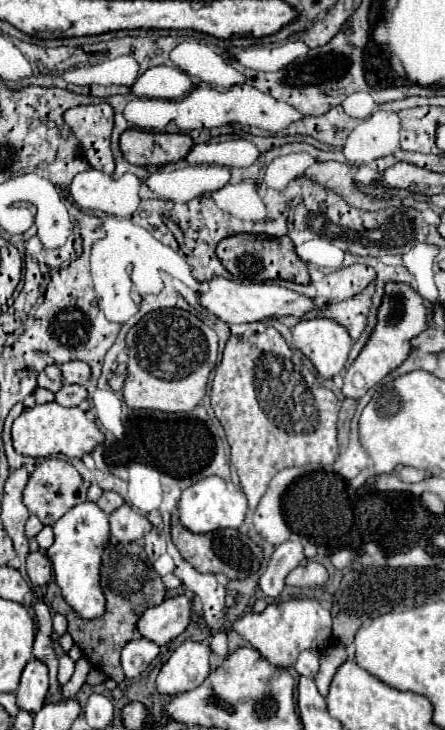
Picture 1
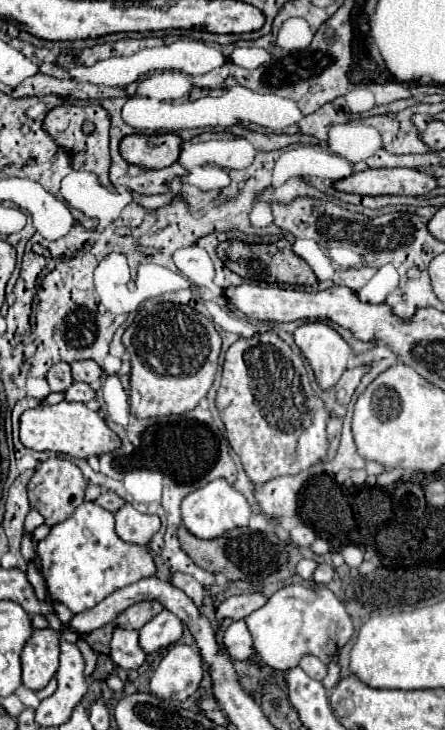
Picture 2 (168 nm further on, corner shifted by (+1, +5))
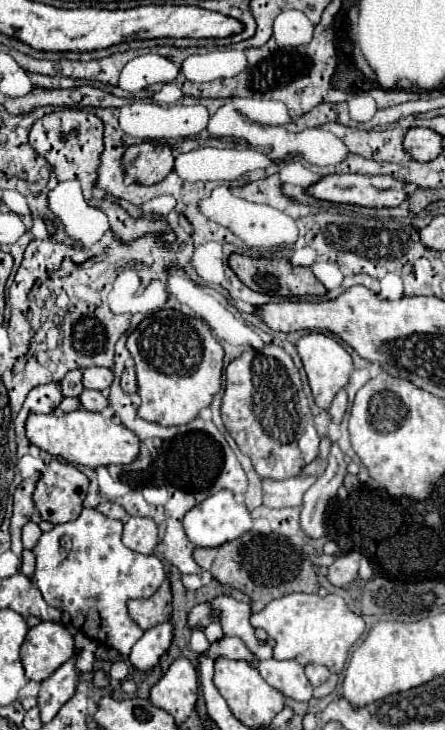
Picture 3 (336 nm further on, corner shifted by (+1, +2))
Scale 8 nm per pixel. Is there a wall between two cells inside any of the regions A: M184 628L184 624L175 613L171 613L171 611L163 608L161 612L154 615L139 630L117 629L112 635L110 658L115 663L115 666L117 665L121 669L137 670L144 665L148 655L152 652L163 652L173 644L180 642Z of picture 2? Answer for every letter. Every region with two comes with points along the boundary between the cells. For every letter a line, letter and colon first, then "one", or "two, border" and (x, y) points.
A: two, border (138, 630), (138, 644), (148, 654)

